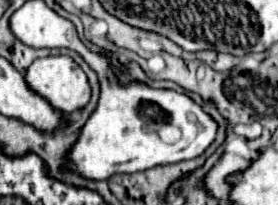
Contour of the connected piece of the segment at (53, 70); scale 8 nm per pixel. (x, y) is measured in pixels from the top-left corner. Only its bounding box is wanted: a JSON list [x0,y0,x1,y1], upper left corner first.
[26,55,92,113]

